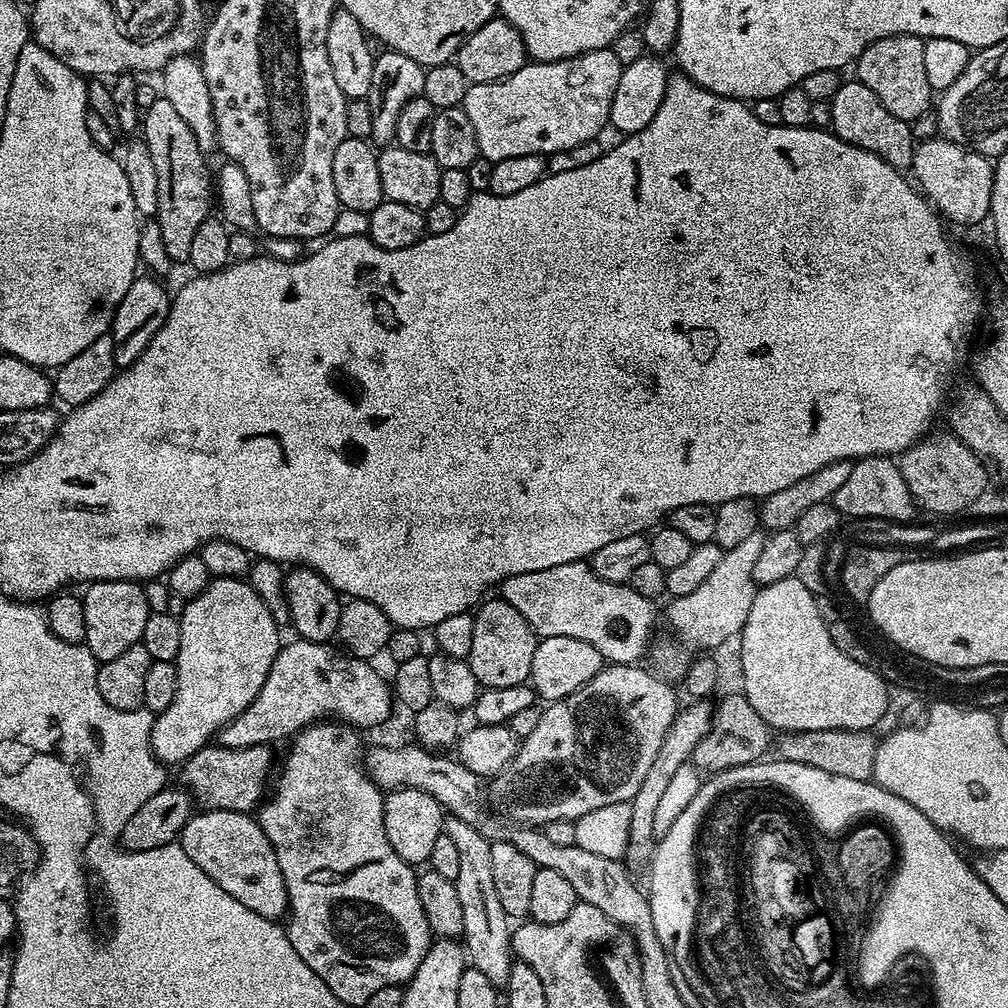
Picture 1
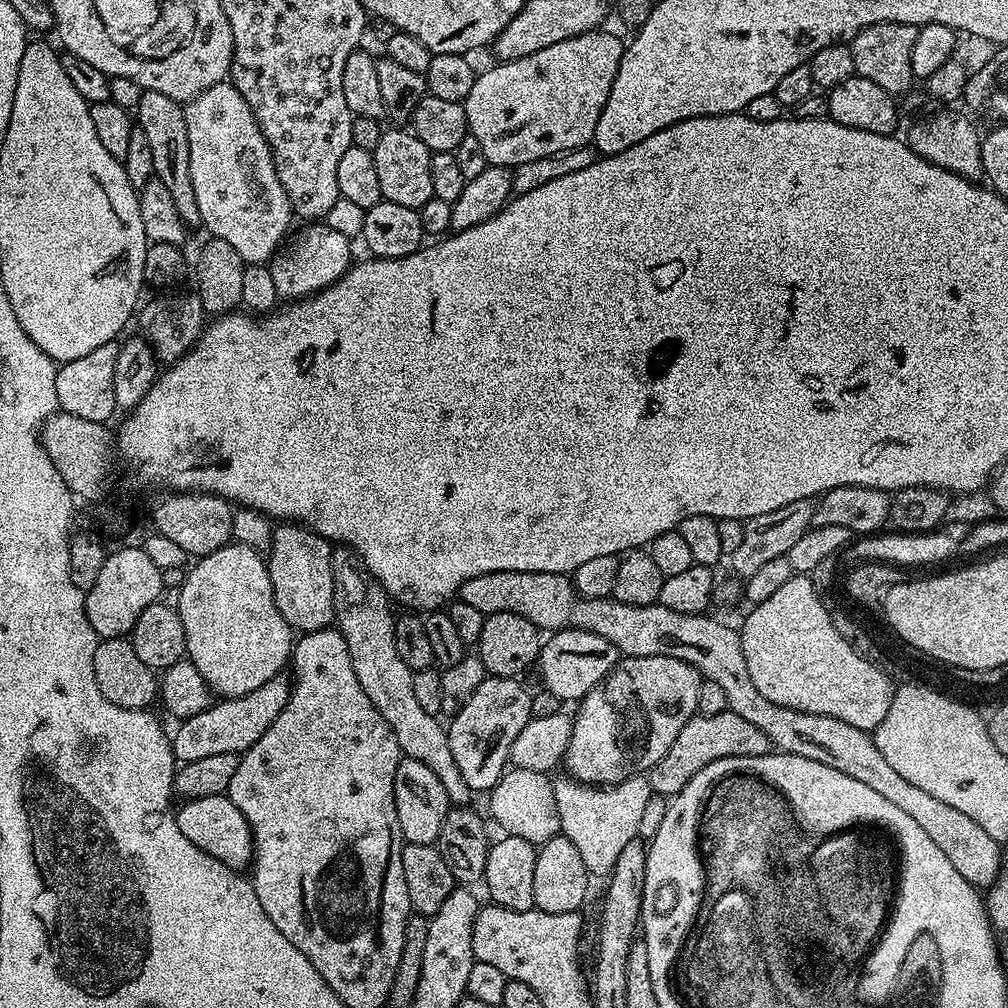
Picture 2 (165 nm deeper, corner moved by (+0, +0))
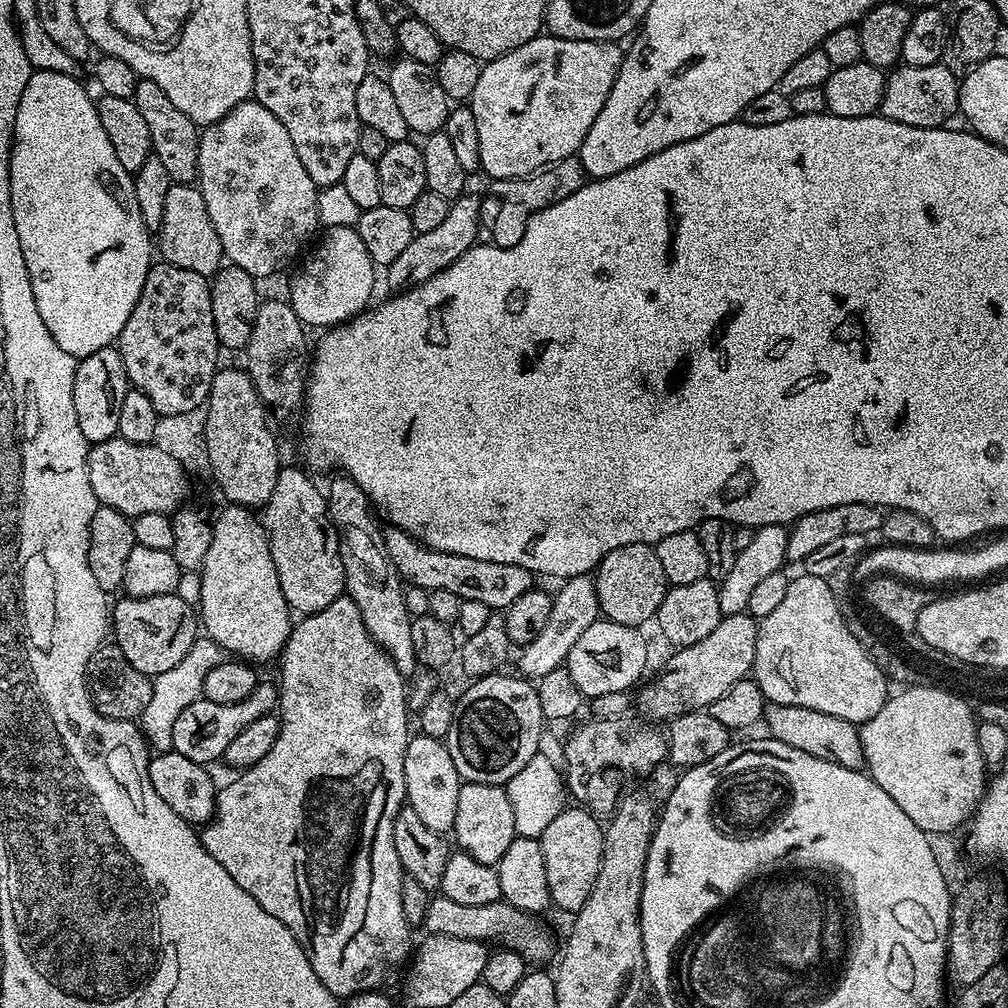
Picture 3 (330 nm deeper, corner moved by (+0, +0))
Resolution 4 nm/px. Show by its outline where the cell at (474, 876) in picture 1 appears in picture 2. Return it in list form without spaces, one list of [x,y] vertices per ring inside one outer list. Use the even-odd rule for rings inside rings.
[[[333,547],[332,569],[336,603],[334,624],[346,638],[350,662],[354,662],[354,674],[358,674],[362,690],[366,690],[366,698],[370,698],[378,714],[390,722],[390,730],[394,730],[394,738],[398,738],[401,753],[407,759],[426,762],[426,766],[438,774],[438,782],[442,782],[453,805],[467,805],[471,801],[468,799],[474,796],[474,791],[466,784],[461,770],[458,770],[458,765],[454,762],[445,725],[440,725],[436,716],[422,710],[414,694],[413,670],[406,666],[406,662],[402,662],[402,654],[398,654],[398,642],[394,638],[396,616],[392,612],[393,605],[388,591],[357,563],[350,548]]]

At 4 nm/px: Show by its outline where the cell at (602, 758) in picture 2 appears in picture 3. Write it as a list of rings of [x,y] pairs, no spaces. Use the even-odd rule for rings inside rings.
[[[747,612],[721,616],[718,626],[714,626],[714,630],[710,630],[702,642],[676,648],[673,656],[664,664],[664,673],[639,689],[639,715],[648,722],[672,722],[685,712],[707,709],[714,698],[722,698],[722,694],[726,694],[734,682],[745,679],[752,672],[757,627],[757,621]]]

